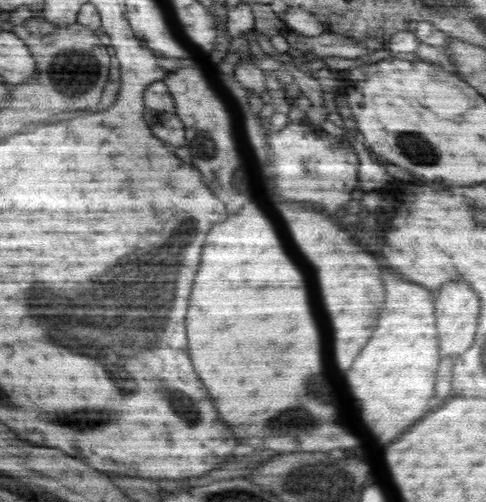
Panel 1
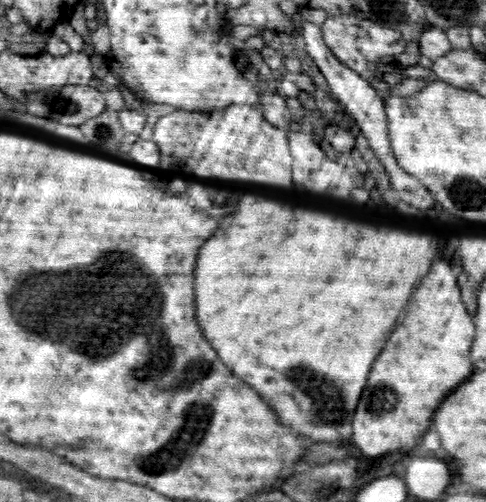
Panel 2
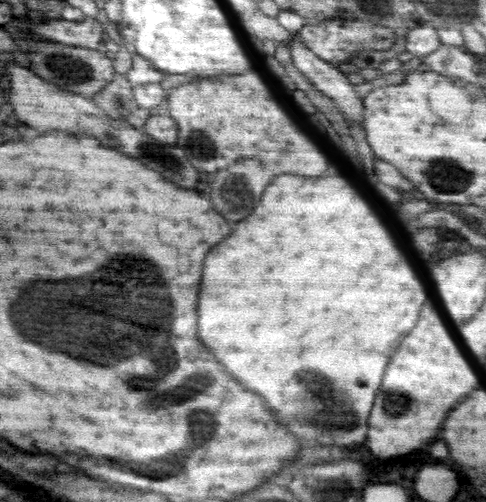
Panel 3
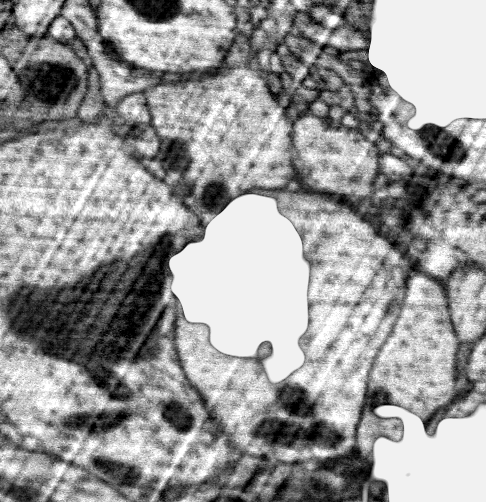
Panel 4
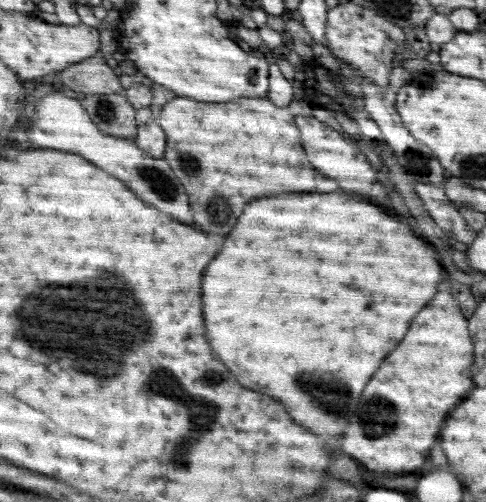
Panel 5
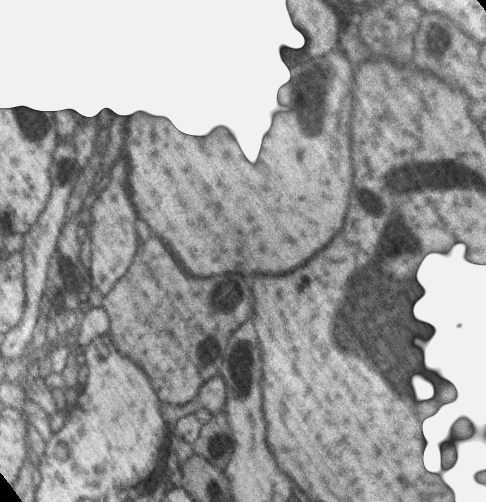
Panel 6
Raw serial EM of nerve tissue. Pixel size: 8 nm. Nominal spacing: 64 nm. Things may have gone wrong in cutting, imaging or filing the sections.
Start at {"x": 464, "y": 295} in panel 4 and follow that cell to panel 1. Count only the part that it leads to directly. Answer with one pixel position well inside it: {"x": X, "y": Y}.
{"x": 460, "y": 304}

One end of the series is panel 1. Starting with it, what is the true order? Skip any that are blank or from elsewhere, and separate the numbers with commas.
1, 4, 3, 2, 6, 5

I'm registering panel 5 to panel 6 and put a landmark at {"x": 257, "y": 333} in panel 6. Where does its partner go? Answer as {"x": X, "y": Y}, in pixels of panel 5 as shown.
{"x": 170, "y": 211}

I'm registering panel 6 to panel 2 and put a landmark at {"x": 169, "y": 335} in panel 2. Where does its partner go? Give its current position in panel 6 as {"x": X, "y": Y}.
{"x": 371, "y": 249}

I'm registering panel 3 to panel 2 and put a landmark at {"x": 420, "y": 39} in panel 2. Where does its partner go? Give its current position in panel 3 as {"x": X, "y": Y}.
{"x": 410, "y": 35}

